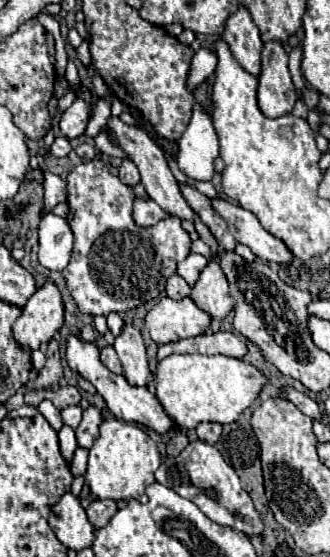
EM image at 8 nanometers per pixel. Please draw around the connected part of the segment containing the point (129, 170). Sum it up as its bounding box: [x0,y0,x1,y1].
[119,158,139,186]

